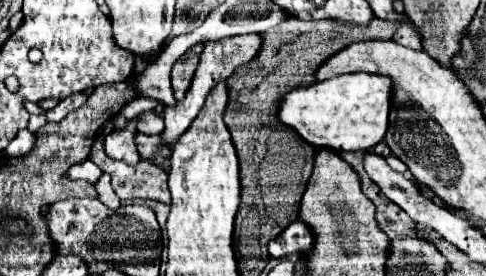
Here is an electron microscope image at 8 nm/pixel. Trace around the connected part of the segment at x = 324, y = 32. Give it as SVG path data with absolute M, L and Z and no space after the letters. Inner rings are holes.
M287 16L281 24L275 28L263 32L261 48L253 60L247 64L241 64L235 68L233 76L227 78L229 86L229 106L225 112L225 124L233 136L233 144L239 152L239 164L241 164L241 176L243 176L243 200L239 206L239 216L235 216L235 248L241 258L257 256L267 260L267 240L273 240L287 224L297 220L299 214L299 200L303 196L303 188L307 184L307 176L311 174L311 164L313 164L313 154L315 146L307 144L295 130L283 128L279 122L279 104L285 94L289 94L295 88L307 88L315 82L315 68L331 54L339 52L341 48L349 46L351 42L361 42L361 40L391 40L393 32L399 28L399 20L381 20L373 18L369 24L359 26L359 24L341 24L337 20L317 20L317 22L303 22L293 16Z

